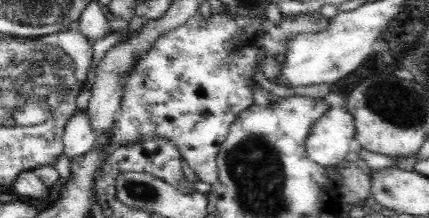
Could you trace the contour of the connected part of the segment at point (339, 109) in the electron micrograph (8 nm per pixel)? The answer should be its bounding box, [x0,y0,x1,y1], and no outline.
[305,106,355,168]

